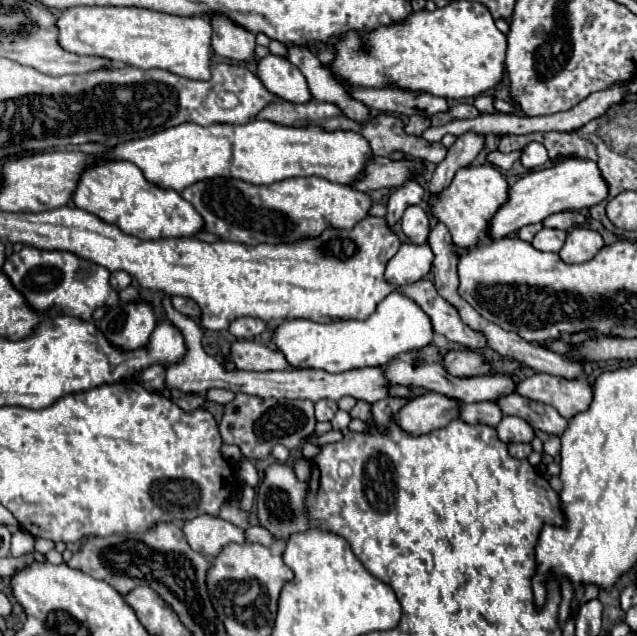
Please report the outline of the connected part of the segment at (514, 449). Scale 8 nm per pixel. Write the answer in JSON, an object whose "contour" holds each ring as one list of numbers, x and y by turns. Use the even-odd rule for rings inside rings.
{"contour":[[510,443,508,445,508,451,516,459,526,459,532,453,532,447,528,443]]}

